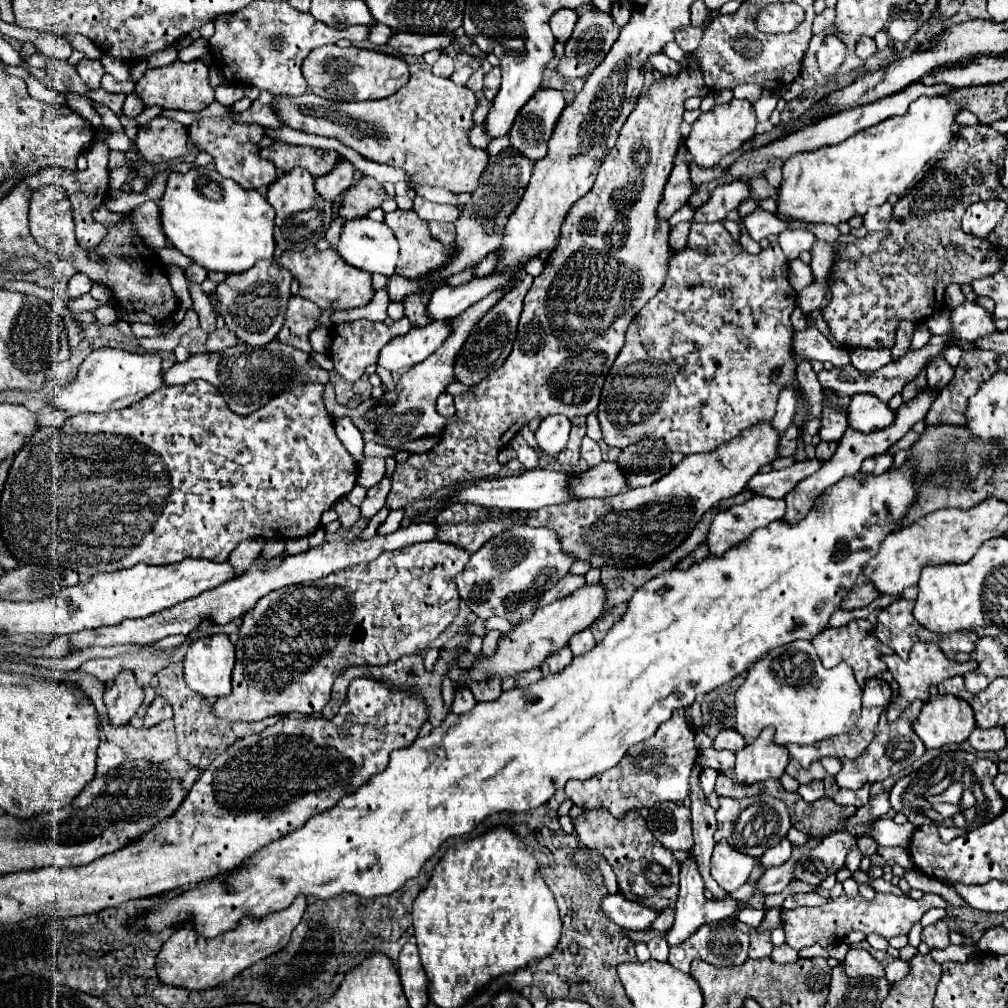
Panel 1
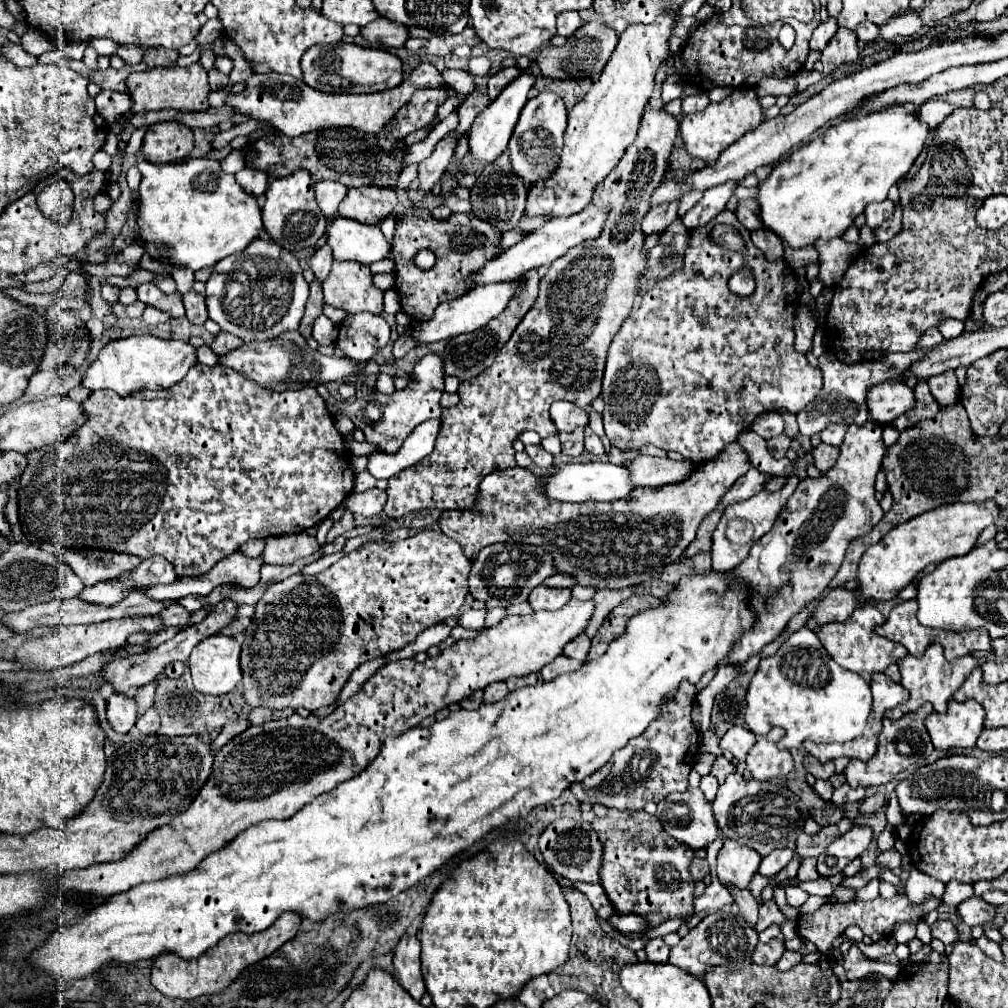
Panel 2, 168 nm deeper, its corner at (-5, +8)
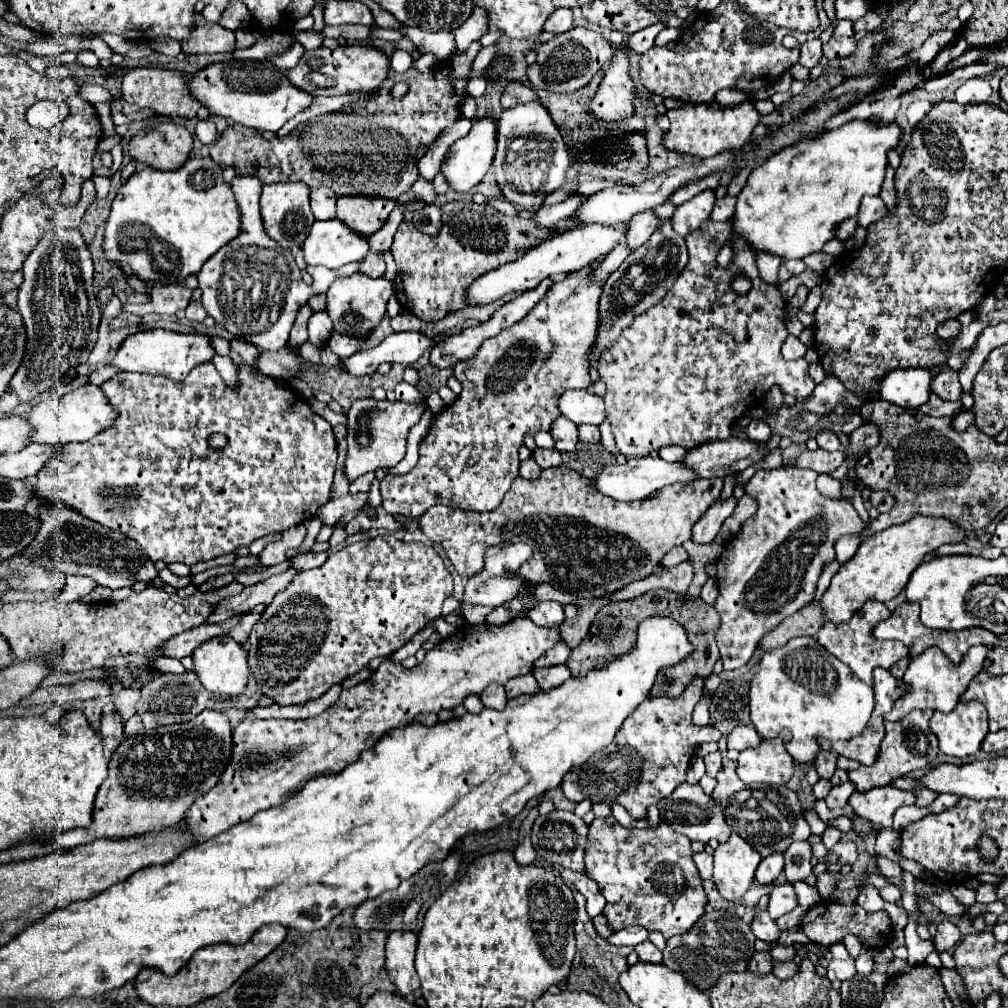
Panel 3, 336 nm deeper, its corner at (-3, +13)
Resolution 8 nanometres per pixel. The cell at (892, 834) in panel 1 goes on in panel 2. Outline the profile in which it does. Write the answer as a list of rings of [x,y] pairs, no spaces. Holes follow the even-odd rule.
[[[853,826],[847,830],[841,838],[829,844],[827,848],[827,866],[837,866],[837,872],[841,872],[851,860],[863,854],[863,850],[871,842],[871,828],[869,826]]]

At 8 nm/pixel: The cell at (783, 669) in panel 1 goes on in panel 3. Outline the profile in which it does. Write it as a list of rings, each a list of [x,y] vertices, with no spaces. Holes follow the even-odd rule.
[[[795,637],[785,647],[765,653],[751,681],[749,699],[751,723],[757,733],[763,739],[775,739],[783,729],[789,729],[793,739],[785,747],[801,765],[811,763],[819,753],[819,735],[827,739],[857,737],[867,727],[875,705],[873,689],[813,637]]]

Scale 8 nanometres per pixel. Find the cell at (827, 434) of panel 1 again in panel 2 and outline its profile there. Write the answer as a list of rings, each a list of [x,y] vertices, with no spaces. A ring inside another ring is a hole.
[[[831,424],[821,432],[821,440],[833,446],[839,446],[843,442],[843,436],[845,436],[845,426],[839,426],[839,424]]]

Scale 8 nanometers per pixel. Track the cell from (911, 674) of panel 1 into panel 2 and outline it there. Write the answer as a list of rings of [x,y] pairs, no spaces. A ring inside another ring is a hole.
[[[931,644],[921,658],[915,658],[911,654],[905,656],[905,658],[901,658],[897,662],[899,664],[899,670],[901,670],[901,684],[909,690],[911,696],[909,696],[909,700],[905,704],[895,706],[893,710],[887,710],[885,716],[891,718],[891,720],[897,720],[897,718],[901,718],[907,712],[917,710],[925,702],[931,702],[937,712],[945,712],[947,710],[947,700],[953,696],[955,690],[961,688],[961,684],[971,674],[971,670],[975,666],[979,666],[981,662],[983,662],[983,658],[975,658],[975,656],[965,656],[965,658],[957,658],[957,660],[949,662],[943,656],[943,646],[941,644]]]

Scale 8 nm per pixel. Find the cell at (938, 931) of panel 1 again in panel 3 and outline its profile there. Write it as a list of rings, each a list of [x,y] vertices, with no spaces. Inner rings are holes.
[[[943,921],[941,925],[937,925],[937,933],[933,937],[935,951],[939,951],[939,953],[949,951],[959,943],[959,939],[961,939],[961,933],[959,933],[957,925],[953,925],[951,921]]]

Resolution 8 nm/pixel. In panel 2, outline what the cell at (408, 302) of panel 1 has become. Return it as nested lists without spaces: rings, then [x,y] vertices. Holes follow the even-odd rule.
[[[411,208],[409,212],[401,214],[393,236],[393,260],[397,264],[395,290],[399,292],[403,312],[417,322],[429,320],[441,302],[465,294],[461,278],[467,278],[489,258],[495,258],[499,240],[501,232],[493,230],[489,222],[481,222],[473,214],[451,214],[447,220],[435,220],[425,208]],[[421,250],[431,250],[437,258],[435,266],[427,272],[415,266],[415,256]]]

